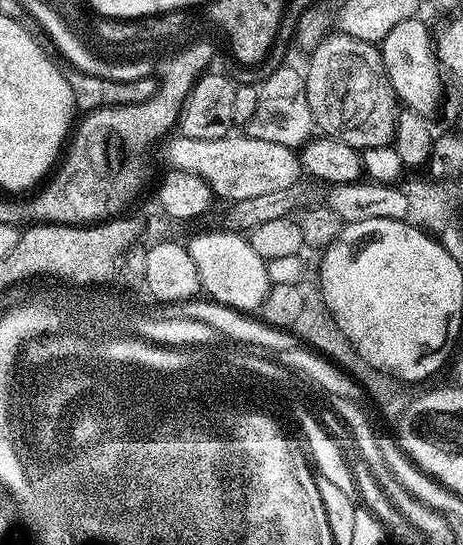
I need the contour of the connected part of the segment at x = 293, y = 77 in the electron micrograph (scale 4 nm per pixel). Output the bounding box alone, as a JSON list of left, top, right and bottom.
[244,65,315,149]

